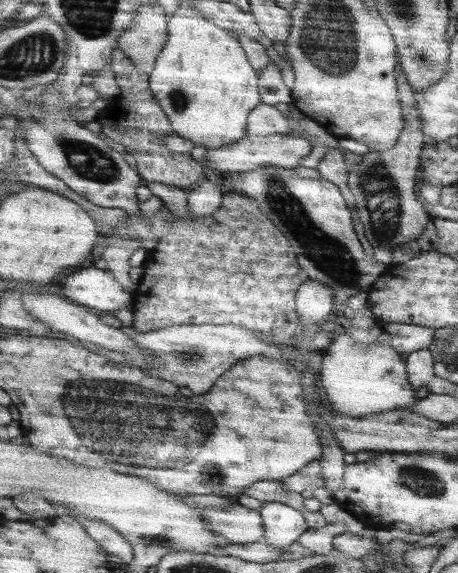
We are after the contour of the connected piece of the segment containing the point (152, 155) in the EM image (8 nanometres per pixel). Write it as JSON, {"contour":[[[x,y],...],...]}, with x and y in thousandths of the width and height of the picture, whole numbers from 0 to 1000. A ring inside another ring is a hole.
{"contour":[[[249,86],[245,92],[245,124],[253,124],[258,131],[258,148],[271,155],[262,159],[262,169],[253,173],[258,183],[258,197],[266,201],[266,208],[253,208],[253,222],[227,222],[227,236],[236,236],[236,246],[249,243],[266,253],[275,253],[275,264],[284,271],[293,271],[306,309],[314,312],[314,319],[362,319],[362,323],[380,323],[380,326],[397,326],[410,330],[415,323],[437,323],[445,319],[445,291],[424,277],[424,271],[415,267],[380,267],[367,260],[362,253],[362,239],[384,236],[371,204],[354,194],[354,187],[345,183],[341,169],[332,166],[328,155],[328,138],[332,131],[301,124],[288,106],[266,92],[266,86]]]}

